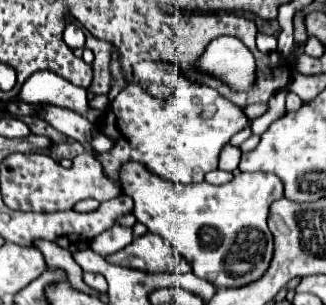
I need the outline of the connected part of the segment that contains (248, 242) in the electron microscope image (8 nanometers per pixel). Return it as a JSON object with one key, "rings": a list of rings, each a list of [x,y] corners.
{"rings":[[[129,161],[121,165],[123,193],[135,201],[133,215],[151,233],[161,235],[193,267],[193,273],[217,289],[249,285],[269,269],[273,259],[273,235],[267,227],[269,205],[283,197],[283,183],[273,173],[239,173],[231,183],[177,185],[161,181],[145,165]]]}

